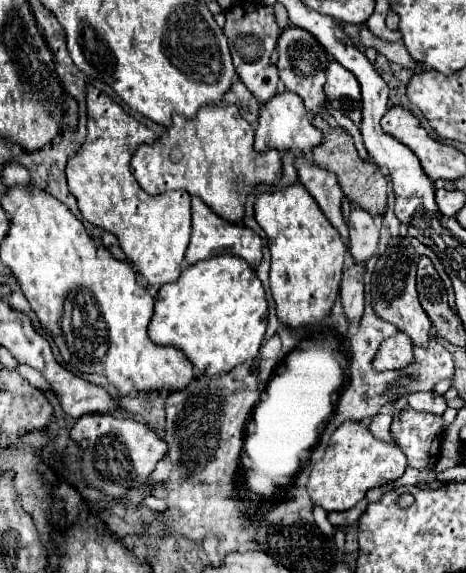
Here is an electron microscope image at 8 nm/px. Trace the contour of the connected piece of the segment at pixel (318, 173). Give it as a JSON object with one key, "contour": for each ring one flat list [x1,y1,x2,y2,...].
{"contour":[[296,156,296,170,300,182,306,186,308,192,314,194,314,200,326,214,326,218,332,222,334,228,340,230,344,242,348,242,348,228,340,212,340,202,342,202,342,188,338,184,336,174,316,166,314,162,308,162,304,156]]}

